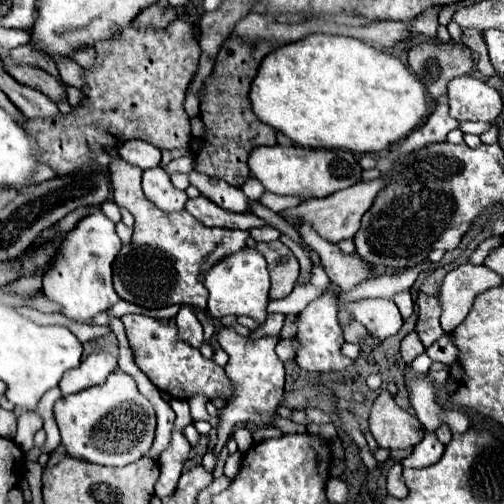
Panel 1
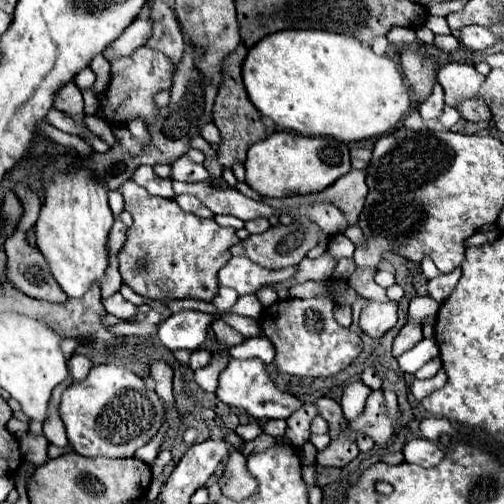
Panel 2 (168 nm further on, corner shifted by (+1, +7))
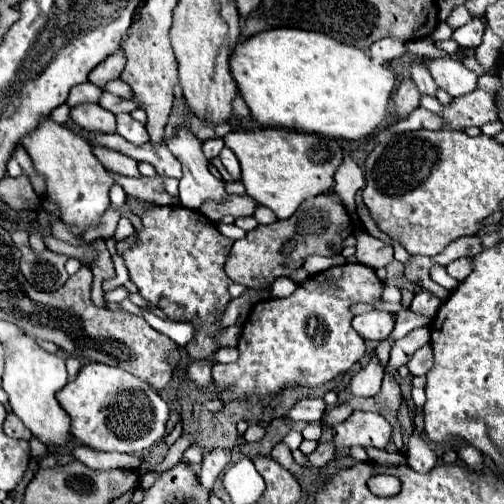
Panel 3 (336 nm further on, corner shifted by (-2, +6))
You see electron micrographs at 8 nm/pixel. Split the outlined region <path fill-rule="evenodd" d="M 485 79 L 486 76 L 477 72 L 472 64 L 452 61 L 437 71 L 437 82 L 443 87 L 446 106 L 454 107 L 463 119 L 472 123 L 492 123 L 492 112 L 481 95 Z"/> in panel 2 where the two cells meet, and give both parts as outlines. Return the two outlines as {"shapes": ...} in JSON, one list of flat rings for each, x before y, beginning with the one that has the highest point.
{"shapes":[[[452,61,437,71,437,82,444,91,444,103,454,108,461,101,482,98,481,88,485,79,486,76,477,72,472,64]],[[468,99,455,105,455,109,461,113,461,117,468,122,478,123,489,121,492,123,492,112,489,105,482,99]]]}

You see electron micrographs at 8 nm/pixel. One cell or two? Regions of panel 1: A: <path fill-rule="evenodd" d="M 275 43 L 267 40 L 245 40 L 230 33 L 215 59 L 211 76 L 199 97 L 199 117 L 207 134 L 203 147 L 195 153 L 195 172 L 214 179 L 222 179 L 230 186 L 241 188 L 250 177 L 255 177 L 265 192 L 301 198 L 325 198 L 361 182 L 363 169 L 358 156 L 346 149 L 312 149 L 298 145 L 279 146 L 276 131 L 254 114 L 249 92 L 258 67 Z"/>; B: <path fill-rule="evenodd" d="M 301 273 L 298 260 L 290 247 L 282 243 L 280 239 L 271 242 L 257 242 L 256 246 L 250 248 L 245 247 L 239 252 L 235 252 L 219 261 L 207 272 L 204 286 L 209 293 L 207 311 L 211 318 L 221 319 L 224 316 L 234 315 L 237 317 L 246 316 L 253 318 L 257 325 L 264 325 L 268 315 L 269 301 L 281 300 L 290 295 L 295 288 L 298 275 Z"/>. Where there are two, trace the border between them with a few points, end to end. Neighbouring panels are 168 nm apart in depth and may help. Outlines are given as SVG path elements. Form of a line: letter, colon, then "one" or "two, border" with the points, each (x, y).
A: two, border (276, 145), (258, 145), (248, 155), (246, 162), (249, 172), (253, 176)
B: two, border (253, 248), (261, 253), (265, 261), (270, 280), (269, 300)

